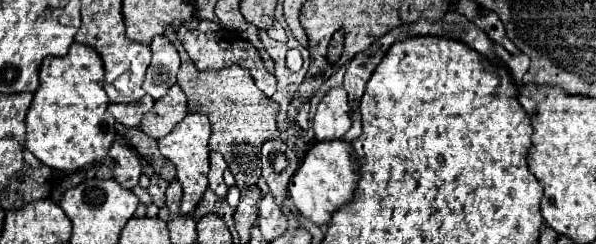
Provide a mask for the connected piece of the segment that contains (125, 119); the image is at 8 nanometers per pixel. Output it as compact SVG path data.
M143 96L139 102L133 104L109 104L109 112L113 114L113 118L125 126L139 126L139 120L145 112L149 112L153 108L153 98L151 96Z

